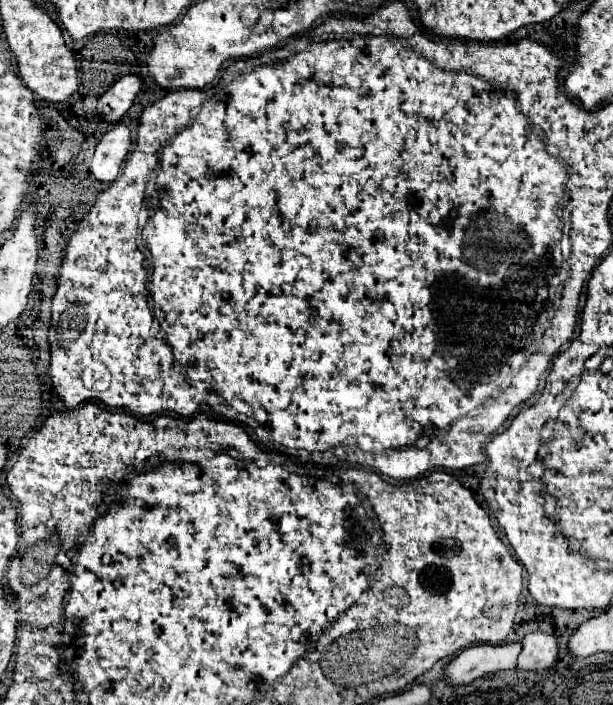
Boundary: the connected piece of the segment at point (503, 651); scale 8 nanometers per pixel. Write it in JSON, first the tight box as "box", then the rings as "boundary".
{"box":[445,642,521,686],"boundary":[[[521,642],[511,644],[477,644],[463,650],[447,668],[445,682],[451,686],[469,684],[475,678],[481,678],[499,670],[513,670],[517,664],[517,656],[521,652]]]}

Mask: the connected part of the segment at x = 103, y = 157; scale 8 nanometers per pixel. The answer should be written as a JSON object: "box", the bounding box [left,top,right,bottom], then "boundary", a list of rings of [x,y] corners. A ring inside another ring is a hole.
{"box":[91,122,131,182],"boundary":[[[123,122],[115,124],[115,128],[107,132],[95,148],[91,174],[101,182],[113,182],[119,176],[119,170],[129,152],[129,146],[131,146],[129,128]]]}

